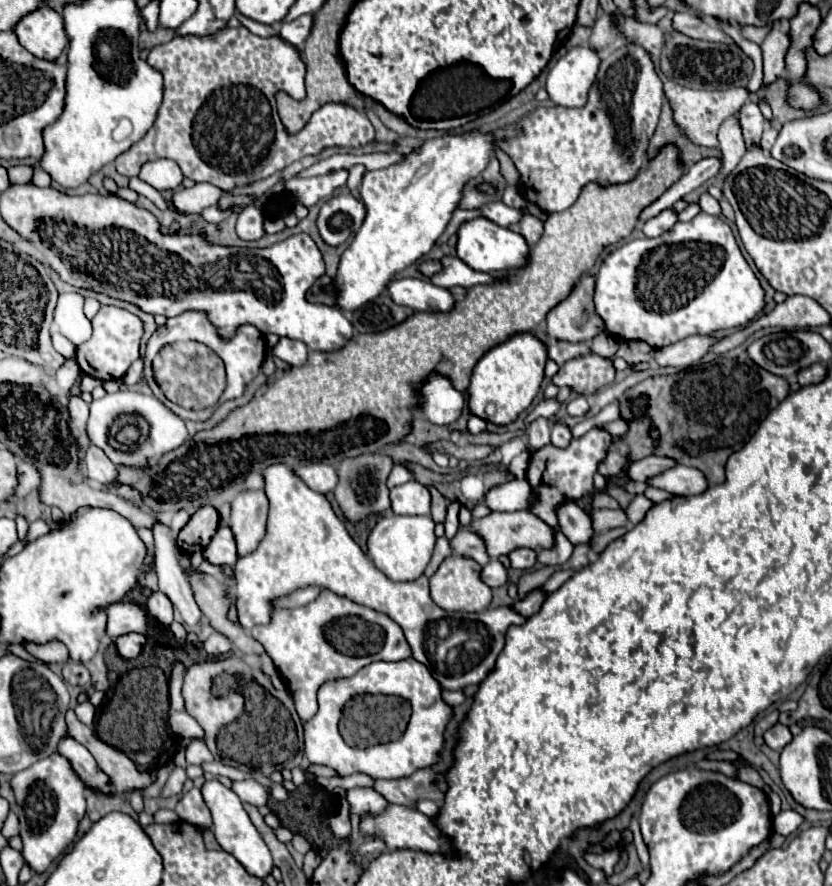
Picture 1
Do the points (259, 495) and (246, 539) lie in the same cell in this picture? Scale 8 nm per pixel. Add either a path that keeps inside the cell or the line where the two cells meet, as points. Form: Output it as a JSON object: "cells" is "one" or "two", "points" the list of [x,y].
{"cells":"one","points":[[248,531]]}

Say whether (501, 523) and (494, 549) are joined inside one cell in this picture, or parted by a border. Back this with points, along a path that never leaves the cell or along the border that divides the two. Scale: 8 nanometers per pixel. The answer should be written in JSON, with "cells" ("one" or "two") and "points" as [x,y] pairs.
{"cells":"one","points":[[493,534]]}

